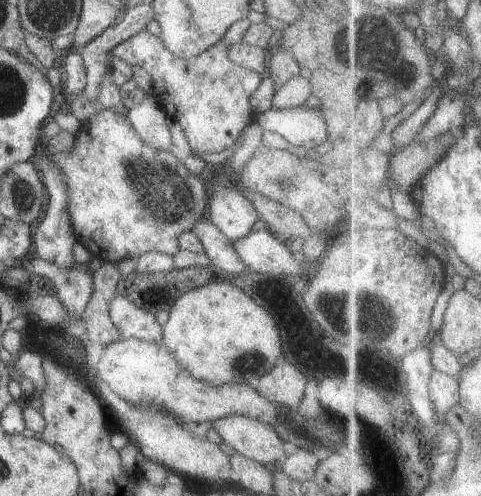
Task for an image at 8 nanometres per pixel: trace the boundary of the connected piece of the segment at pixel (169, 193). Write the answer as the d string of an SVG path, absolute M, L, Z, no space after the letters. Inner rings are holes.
M100 109L76 133L70 151L59 153L47 146L48 159L58 165L68 189L68 213L77 241L88 249L93 258L117 263L123 259L139 258L150 251L173 257L179 251L178 235L192 230L194 223L208 214L209 182L192 174L180 163L174 152L154 149L136 133L127 115L112 109Z

